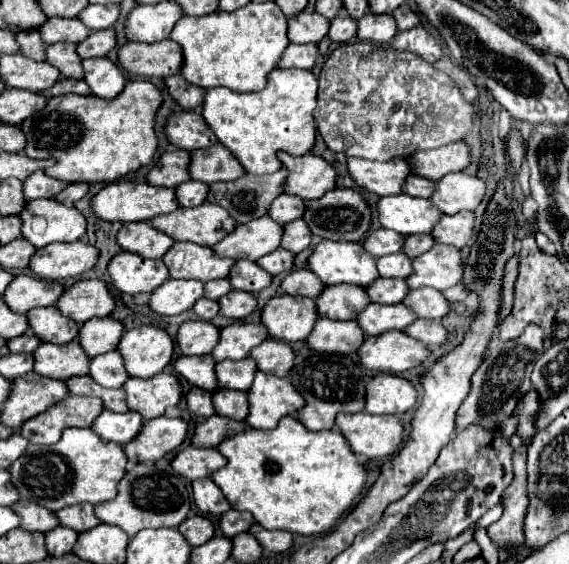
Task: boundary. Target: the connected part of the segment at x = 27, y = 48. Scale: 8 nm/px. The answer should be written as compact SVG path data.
M28 30L16 34L16 42L20 46L20 54L32 58L32 60L44 60L44 48L46 44L42 42L38 30Z

